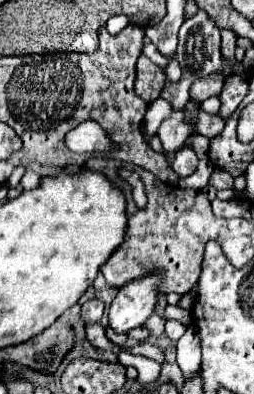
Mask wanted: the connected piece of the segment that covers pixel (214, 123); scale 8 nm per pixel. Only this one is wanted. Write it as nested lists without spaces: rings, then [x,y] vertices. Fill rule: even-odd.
[[[201,111],[201,113],[199,113],[197,125],[199,125],[197,131],[199,131],[201,135],[205,135],[205,137],[215,137],[215,135],[219,135],[219,131],[223,131],[225,119],[223,119],[219,113],[211,115],[211,113]]]

